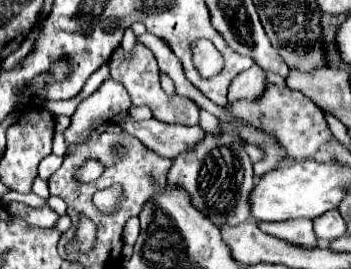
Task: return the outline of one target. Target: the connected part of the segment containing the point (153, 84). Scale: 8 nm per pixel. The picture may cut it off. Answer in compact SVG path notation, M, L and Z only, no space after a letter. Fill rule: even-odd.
M136 42L134 49L134 61L126 62L125 52L123 52L121 46L117 47L116 69L114 69L114 52L109 65L111 77L115 78L118 82L123 81L122 84L125 86L125 90L129 92L132 103L135 106L141 106L141 104L149 106L153 110L153 118L159 120L159 122L165 122L165 124L183 124L183 126L195 126L195 124L199 124L199 108L195 106L195 102L191 102L189 98L181 98L177 94L169 96L163 92L163 88L159 84L159 68L157 68L157 62L155 62L155 56L151 54L151 50L147 46L143 46L141 42ZM123 68L124 74L122 74Z

